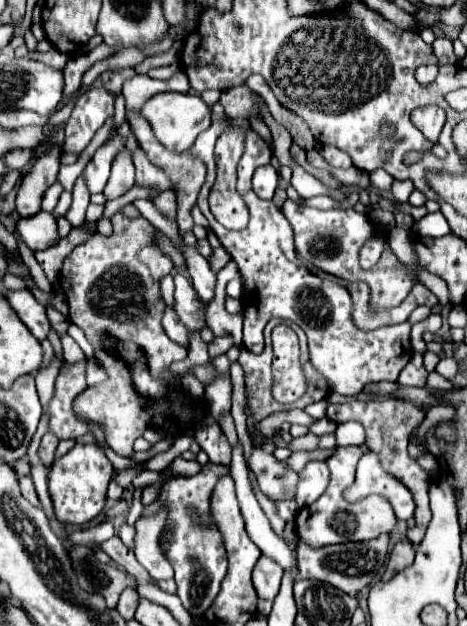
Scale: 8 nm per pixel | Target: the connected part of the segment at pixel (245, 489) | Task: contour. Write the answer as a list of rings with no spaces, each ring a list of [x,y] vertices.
[[[237,445],[233,449],[233,461],[231,461],[231,475],[235,481],[235,489],[237,489],[237,499],[239,499],[239,507],[243,513],[243,519],[247,523],[247,533],[251,537],[251,541],[267,555],[273,555],[273,559],[277,559],[277,563],[283,569],[293,569],[295,567],[295,555],[293,551],[287,547],[285,541],[281,541],[275,531],[269,525],[269,519],[265,517],[263,509],[259,507],[251,485],[249,485],[249,477],[247,477],[247,469],[245,469],[245,461],[243,461],[243,449],[241,445]]]

